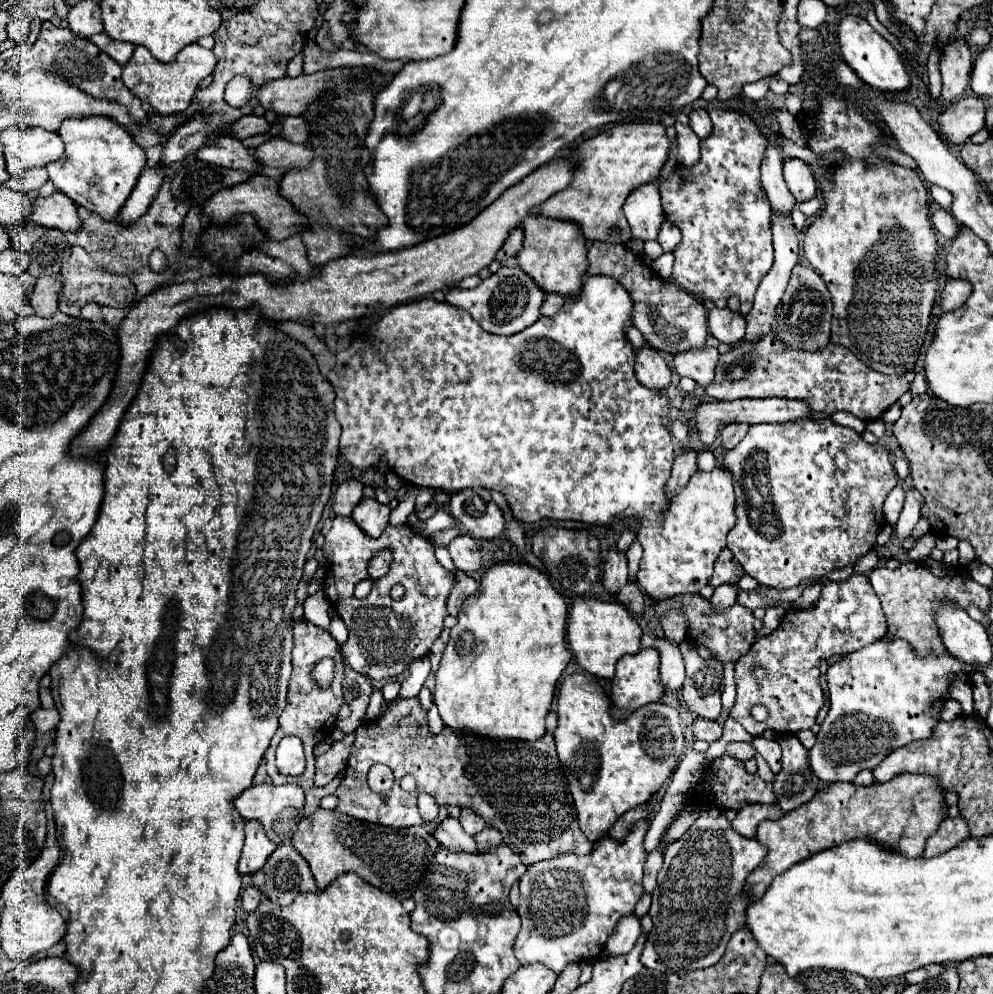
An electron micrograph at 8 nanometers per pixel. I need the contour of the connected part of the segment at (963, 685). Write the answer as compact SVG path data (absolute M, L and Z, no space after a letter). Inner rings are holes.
M960 674L954 678L952 686L950 686L950 698L958 700L962 704L962 710L964 714L974 714L974 708L972 708L972 686L970 686L970 680L968 680L968 674Z

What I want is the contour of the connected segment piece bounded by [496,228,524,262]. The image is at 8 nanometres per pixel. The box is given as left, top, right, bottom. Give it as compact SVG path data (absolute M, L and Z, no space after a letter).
M520 228L512 230L512 234L506 238L504 246L498 250L498 254L496 254L496 260L498 260L498 262L506 262L508 258L516 256L516 254L520 252L520 248L522 248L522 238L524 238L524 232L522 232Z

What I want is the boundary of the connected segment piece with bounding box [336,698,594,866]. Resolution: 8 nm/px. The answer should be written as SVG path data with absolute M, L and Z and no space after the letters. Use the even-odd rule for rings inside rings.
M396 698L382 718L368 720L356 730L356 742L348 758L346 778L336 790L338 810L372 824L390 828L426 826L428 832L434 832L438 822L448 818L446 806L454 804L458 808L472 808L482 814L486 826L500 830L504 844L516 850L526 866L566 852L588 854L594 846L580 832L574 804L566 792L564 776L562 772L556 772L562 768L552 734L556 730L556 720L556 714L550 712L546 718L546 730L550 732L536 742L456 736L450 728L444 728L438 736L430 736L426 712L420 708L418 698ZM378 762L392 768L396 782L400 782L404 774L412 774L418 780L418 790L436 798L440 806L438 818L434 822L424 822L416 812L416 794L404 792L400 784L394 784L384 794L372 792L366 784L366 774L370 766ZM548 778L554 780L550 790L546 788Z

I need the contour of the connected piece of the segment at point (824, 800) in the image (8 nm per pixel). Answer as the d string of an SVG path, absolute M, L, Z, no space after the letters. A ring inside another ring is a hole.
M900 774L886 784L852 786L838 782L818 790L816 796L804 806L784 814L780 820L766 820L758 826L756 840L764 842L768 854L764 862L746 878L744 892L752 902L760 900L770 882L792 864L856 838L876 842L878 846L900 852L906 858L922 856L928 836L934 834L946 816L944 792L936 784L938 780L932 776Z

